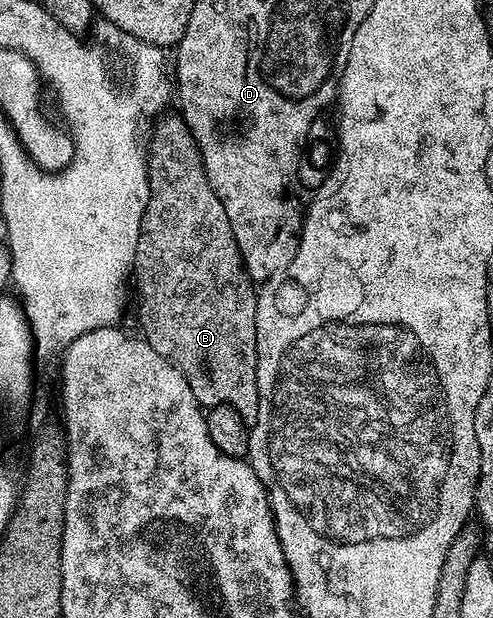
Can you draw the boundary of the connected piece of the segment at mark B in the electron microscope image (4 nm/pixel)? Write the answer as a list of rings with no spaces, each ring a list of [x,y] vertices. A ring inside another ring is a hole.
[[[169,112],[156,119],[147,142],[147,161],[149,163],[149,203],[143,212],[143,224],[139,232],[139,244],[133,261],[132,277],[137,277],[137,310],[141,313],[141,330],[145,341],[159,352],[172,366],[177,366],[179,372],[191,384],[191,392],[195,400],[203,408],[210,406],[226,406],[235,408],[239,416],[243,416],[245,425],[252,428],[259,416],[259,392],[257,391],[257,329],[255,328],[255,312],[257,311],[257,290],[241,259],[239,248],[235,244],[235,236],[231,232],[231,220],[227,220],[227,212],[223,212],[223,204],[219,204],[219,196],[215,196],[211,184],[207,180],[207,172],[203,166],[201,153],[195,140],[180,113]]]

